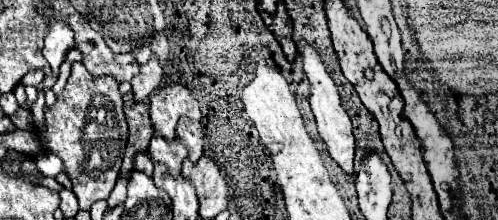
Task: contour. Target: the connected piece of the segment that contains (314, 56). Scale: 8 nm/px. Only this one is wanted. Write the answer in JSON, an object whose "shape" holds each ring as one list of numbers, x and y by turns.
{"shape":[[300,40,296,44,298,48,298,54,302,56,302,66,304,66,304,76,310,80,310,108,312,108,312,114,316,118,316,124,318,124,318,132,322,136,322,140,326,142,328,146,328,152,332,156,332,160,348,174,352,174,352,160,354,160,354,148,356,148,356,142,354,142,354,134,352,134,352,122,350,122,350,116,346,114,346,110,342,108,340,104,340,94,336,90,336,84,334,80,330,78,330,74,326,72,322,60,320,60,320,54,318,50,306,42,306,40]]}

